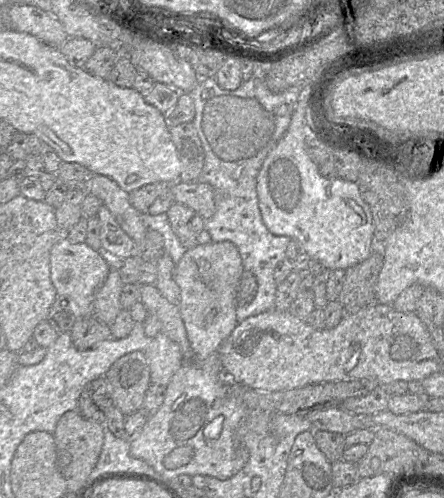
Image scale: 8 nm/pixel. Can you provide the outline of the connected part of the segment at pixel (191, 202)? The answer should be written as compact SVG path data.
M178 180L169 186L174 202L183 204L204 220L210 219L216 210L213 187L208 183L183 182Z

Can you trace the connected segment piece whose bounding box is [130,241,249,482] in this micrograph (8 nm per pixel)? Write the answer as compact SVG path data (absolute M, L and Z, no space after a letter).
M230 241L222 242L210 242L208 244L196 245L192 248L186 250L182 258L175 266L174 270L174 279L180 289L180 301L178 304L178 309L181 315L181 318L184 322L185 329L187 332L187 338L189 340L193 355L194 362L184 362L184 364L176 371L170 380L169 384L166 386L166 395L162 406L156 412L154 416L147 419L147 422L140 434L140 436L134 441L130 442L130 453L132 456L139 458L149 464L160 478L170 482L179 475L186 474L190 476L202 475L210 476L220 480L225 480L238 471L240 471L249 459L249 453L247 449L239 444L236 440L236 431L238 430L241 423L246 418L248 411L238 404L235 399L230 395L230 386L229 384L234 384L229 381L224 374L222 364L218 355L218 350L222 343L230 336L232 331L238 325L237 320L237 292L240 283L241 275L244 271L241 255L238 251L238 248Z

